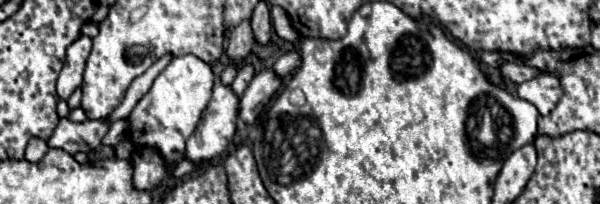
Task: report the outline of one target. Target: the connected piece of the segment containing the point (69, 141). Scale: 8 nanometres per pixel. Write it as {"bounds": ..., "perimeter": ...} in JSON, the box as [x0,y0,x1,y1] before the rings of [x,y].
{"bounds":[48,118,110,156],"perimeter":[[[60,118],[58,126],[54,128],[54,134],[48,140],[48,146],[60,148],[72,156],[76,152],[90,152],[100,146],[108,128],[110,122],[106,118],[86,122],[72,122],[68,118]]]}

